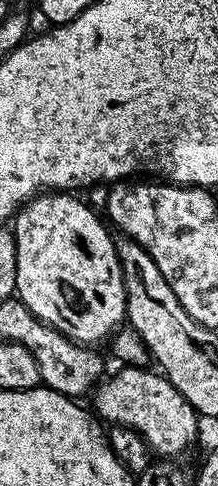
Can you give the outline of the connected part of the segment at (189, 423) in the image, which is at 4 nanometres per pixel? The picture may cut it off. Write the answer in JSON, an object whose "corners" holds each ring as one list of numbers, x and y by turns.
{"corners":[[121,367,114,377,106,376,92,394,92,408,102,422,126,425,139,431,158,458,173,459,178,456,176,453,183,452,196,439,199,414,187,399,183,399,183,395,179,395,179,391,175,391,175,387,171,387,167,378,150,369]]}

